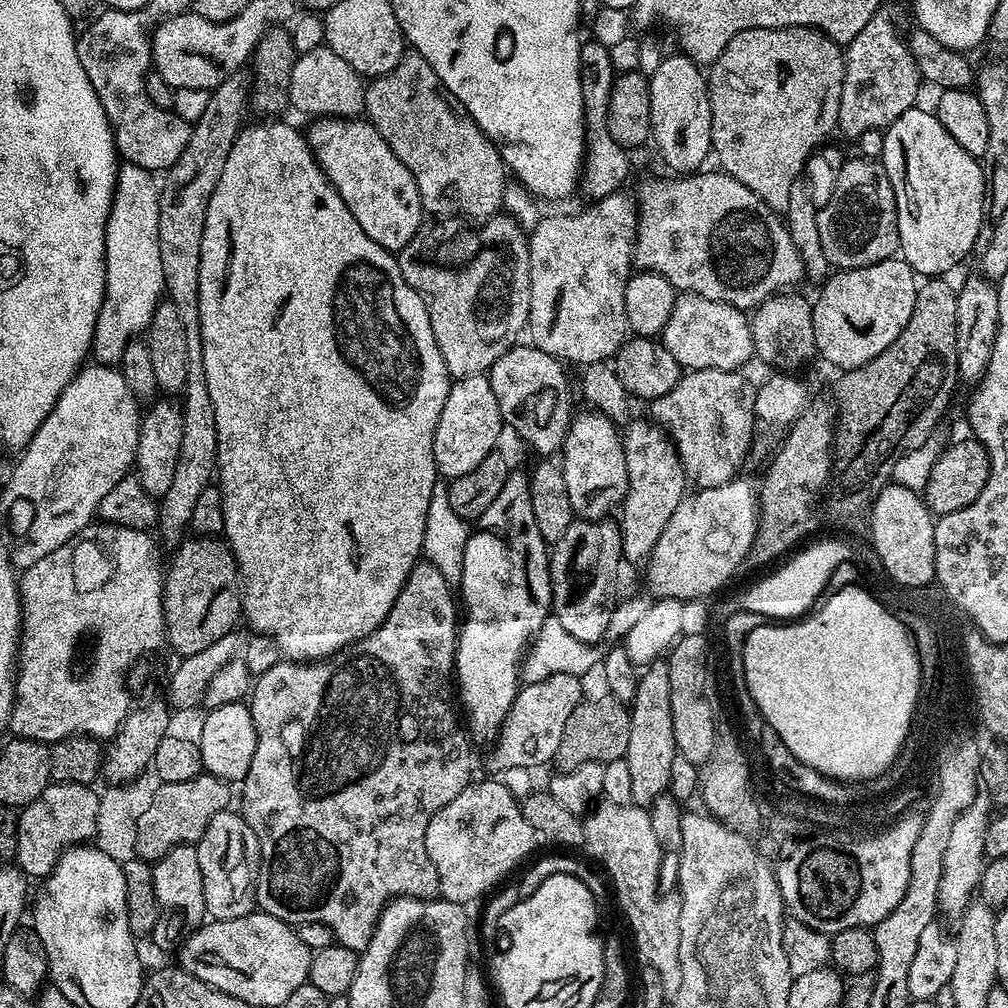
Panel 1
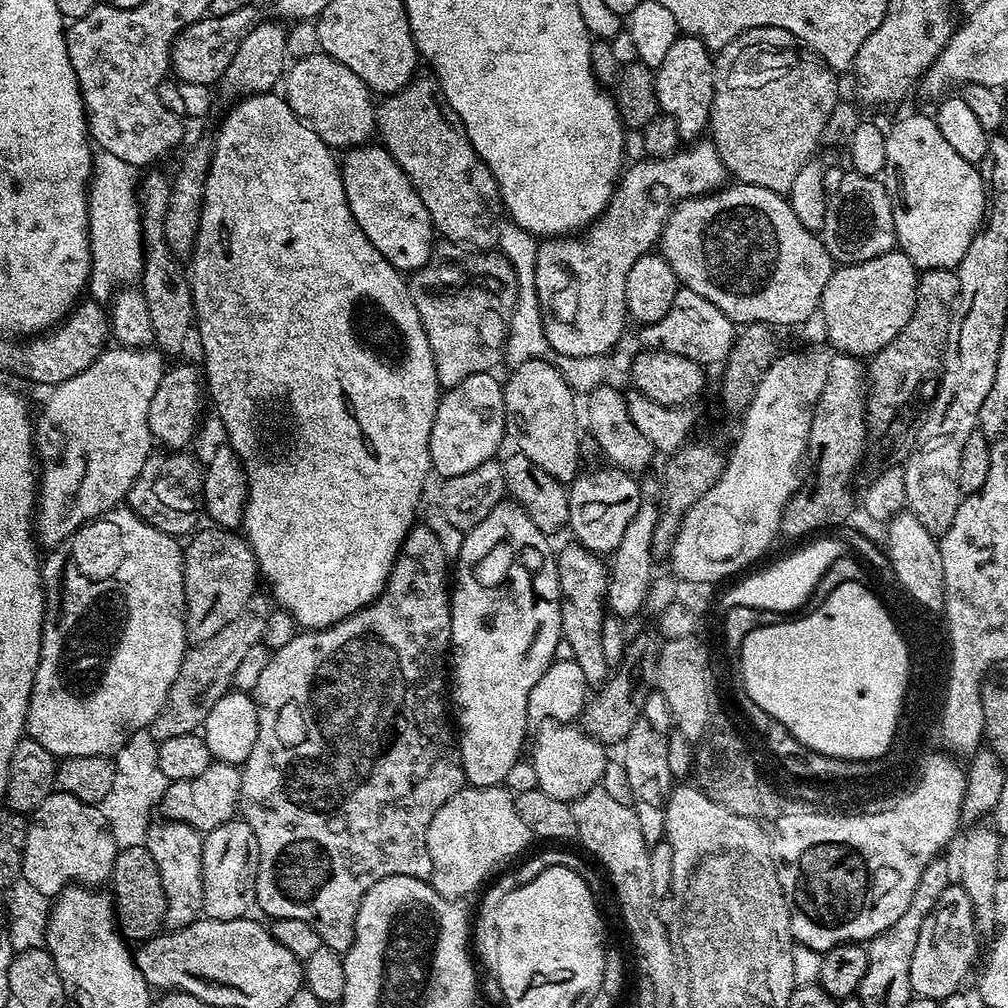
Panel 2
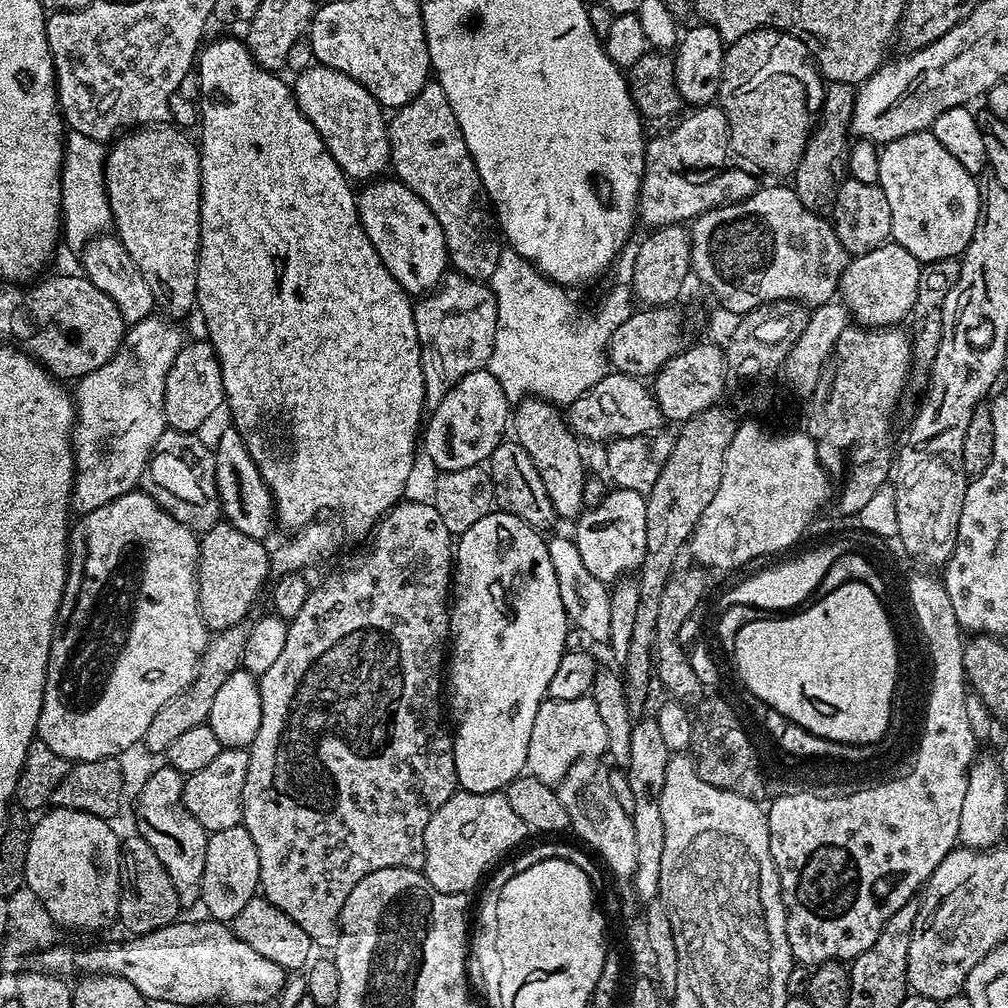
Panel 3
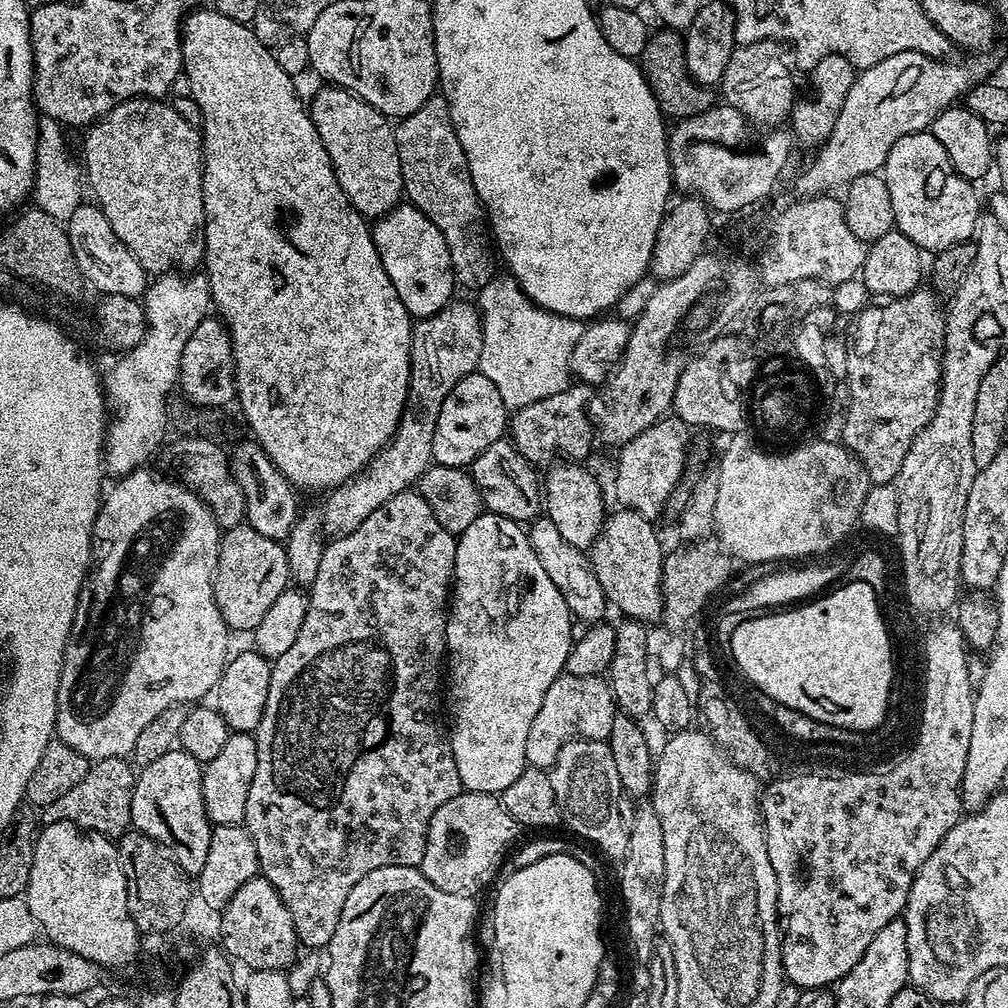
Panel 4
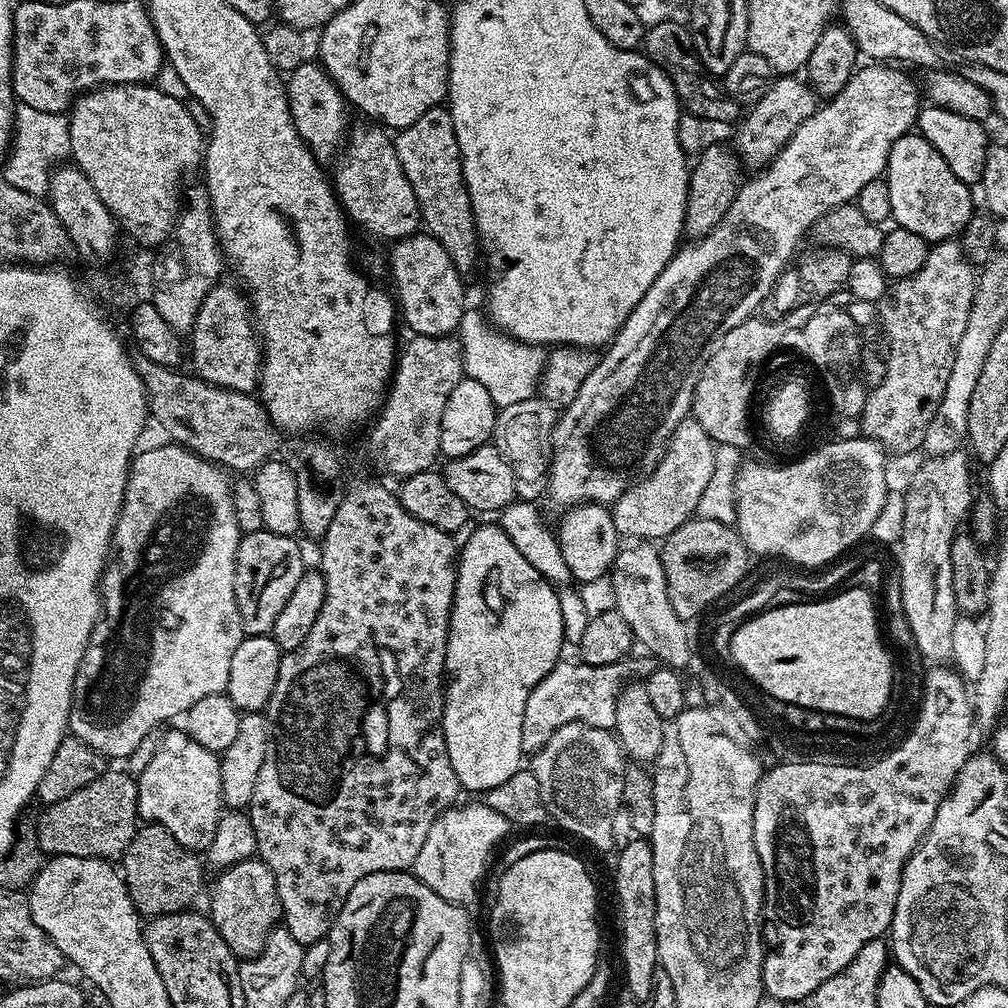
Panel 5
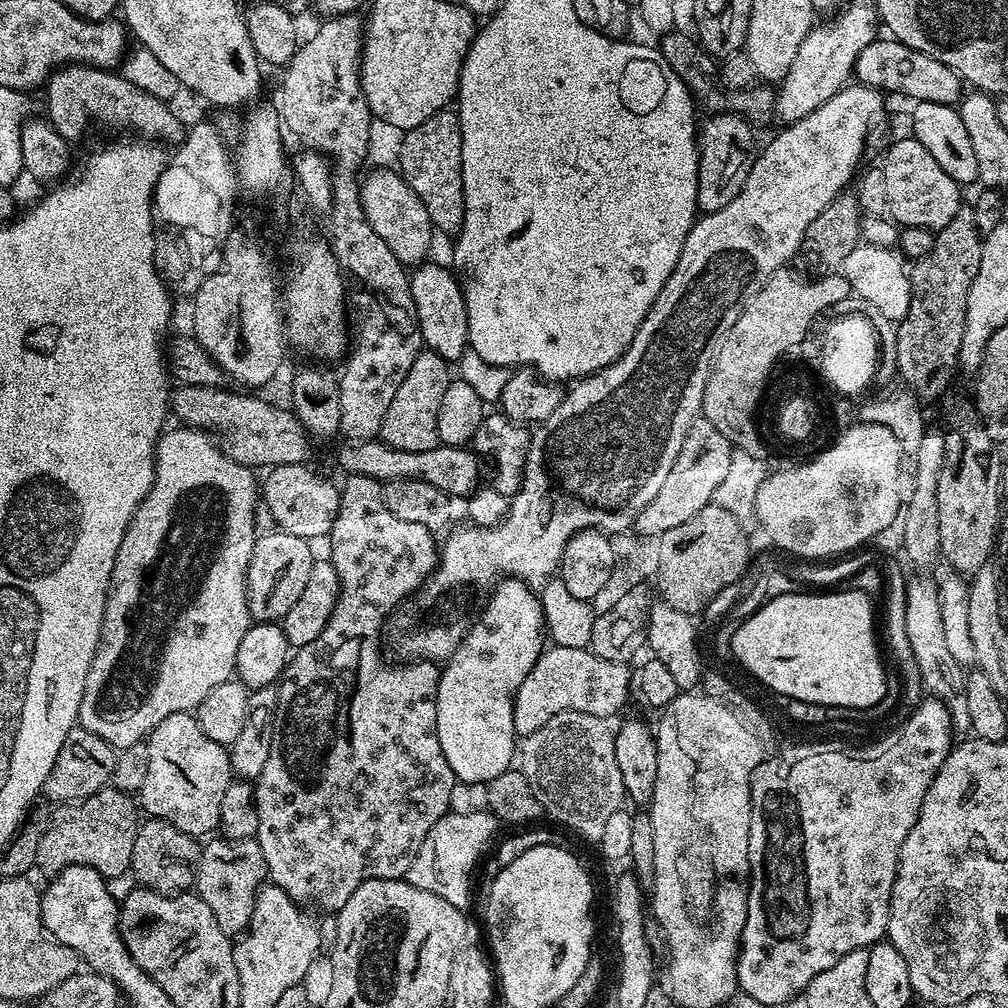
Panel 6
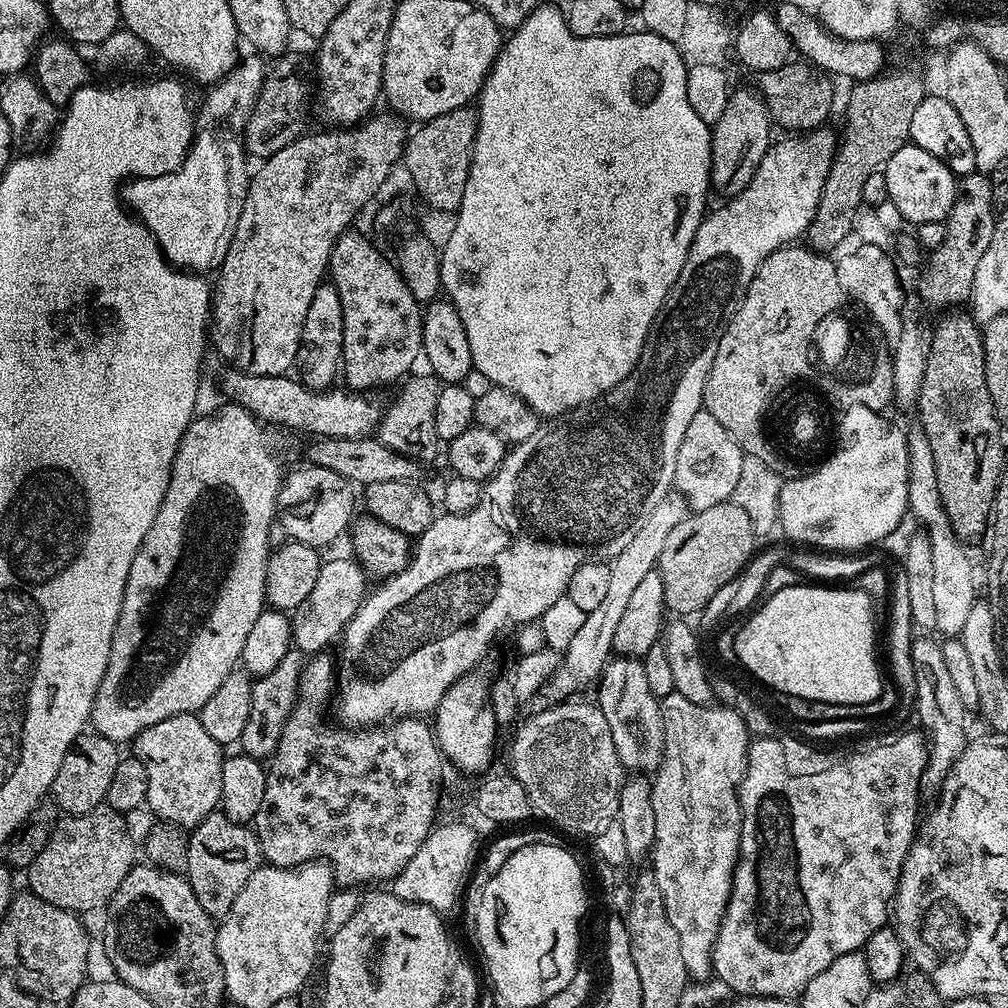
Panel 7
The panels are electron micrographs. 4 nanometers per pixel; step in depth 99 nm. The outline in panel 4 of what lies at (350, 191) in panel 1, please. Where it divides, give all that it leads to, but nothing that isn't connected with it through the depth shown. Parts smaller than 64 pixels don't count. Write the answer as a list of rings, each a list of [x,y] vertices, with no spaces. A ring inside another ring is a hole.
[[[401,202],[379,217],[371,229],[378,258],[382,258],[382,266],[390,282],[394,282],[394,290],[398,290],[398,298],[402,298],[402,306],[406,306],[409,316],[425,320],[452,303],[452,291],[457,291],[458,285],[452,273],[450,250],[446,238],[442,238],[442,230],[438,230],[422,210]]]

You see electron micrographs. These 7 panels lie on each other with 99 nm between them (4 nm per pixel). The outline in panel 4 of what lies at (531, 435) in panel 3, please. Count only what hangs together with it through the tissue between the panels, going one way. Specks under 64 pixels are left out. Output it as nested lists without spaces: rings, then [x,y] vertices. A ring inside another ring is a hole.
[[[580,462],[553,463],[542,476],[542,508],[546,519],[554,522],[562,538],[570,542],[570,546],[591,549],[592,543],[598,538],[606,519],[604,512],[604,492],[600,484],[587,472]]]

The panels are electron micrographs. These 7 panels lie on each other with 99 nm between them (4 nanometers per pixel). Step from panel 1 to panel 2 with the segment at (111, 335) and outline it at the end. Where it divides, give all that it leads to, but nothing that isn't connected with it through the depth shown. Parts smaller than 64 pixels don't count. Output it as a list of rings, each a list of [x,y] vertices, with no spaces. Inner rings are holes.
[[[97,151],[92,158],[92,179],[88,181],[88,249],[92,273],[88,275],[87,291],[91,299],[97,302],[111,301],[117,289],[125,283],[123,280],[139,281],[144,270],[144,231],[140,225],[138,170],[130,162],[122,162],[122,158],[109,152]]]

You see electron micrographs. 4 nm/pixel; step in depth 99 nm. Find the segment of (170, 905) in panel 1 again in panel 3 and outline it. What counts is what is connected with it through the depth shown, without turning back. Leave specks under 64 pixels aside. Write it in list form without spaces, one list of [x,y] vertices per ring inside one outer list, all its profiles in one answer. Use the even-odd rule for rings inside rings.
[[[167,766],[157,767],[149,780],[134,796],[136,810],[136,831],[150,846],[154,846],[154,854],[166,866],[166,874],[170,874],[170,882],[174,882],[174,890],[178,890],[181,905],[196,904],[200,898],[202,870],[206,866],[206,846],[210,833],[204,829],[186,810],[184,805],[185,773]]]

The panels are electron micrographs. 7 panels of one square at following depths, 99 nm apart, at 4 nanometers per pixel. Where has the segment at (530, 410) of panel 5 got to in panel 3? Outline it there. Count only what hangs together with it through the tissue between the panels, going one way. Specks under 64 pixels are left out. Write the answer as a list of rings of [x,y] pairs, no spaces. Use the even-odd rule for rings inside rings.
[[[609,370],[600,382],[586,390],[577,401],[567,405],[566,419],[569,428],[585,441],[608,442],[617,436],[656,434],[662,425],[660,407],[651,387],[639,376],[615,370]]]

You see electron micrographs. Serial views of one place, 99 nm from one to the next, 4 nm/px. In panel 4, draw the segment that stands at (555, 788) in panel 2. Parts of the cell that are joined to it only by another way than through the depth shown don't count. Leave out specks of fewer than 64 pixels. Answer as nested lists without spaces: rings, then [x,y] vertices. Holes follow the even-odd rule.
[[[561,674],[546,690],[542,707],[534,714],[530,734],[526,734],[526,758],[533,768],[551,769],[558,750],[571,740],[607,740],[610,725],[618,715],[616,701],[604,676],[569,676]]]

